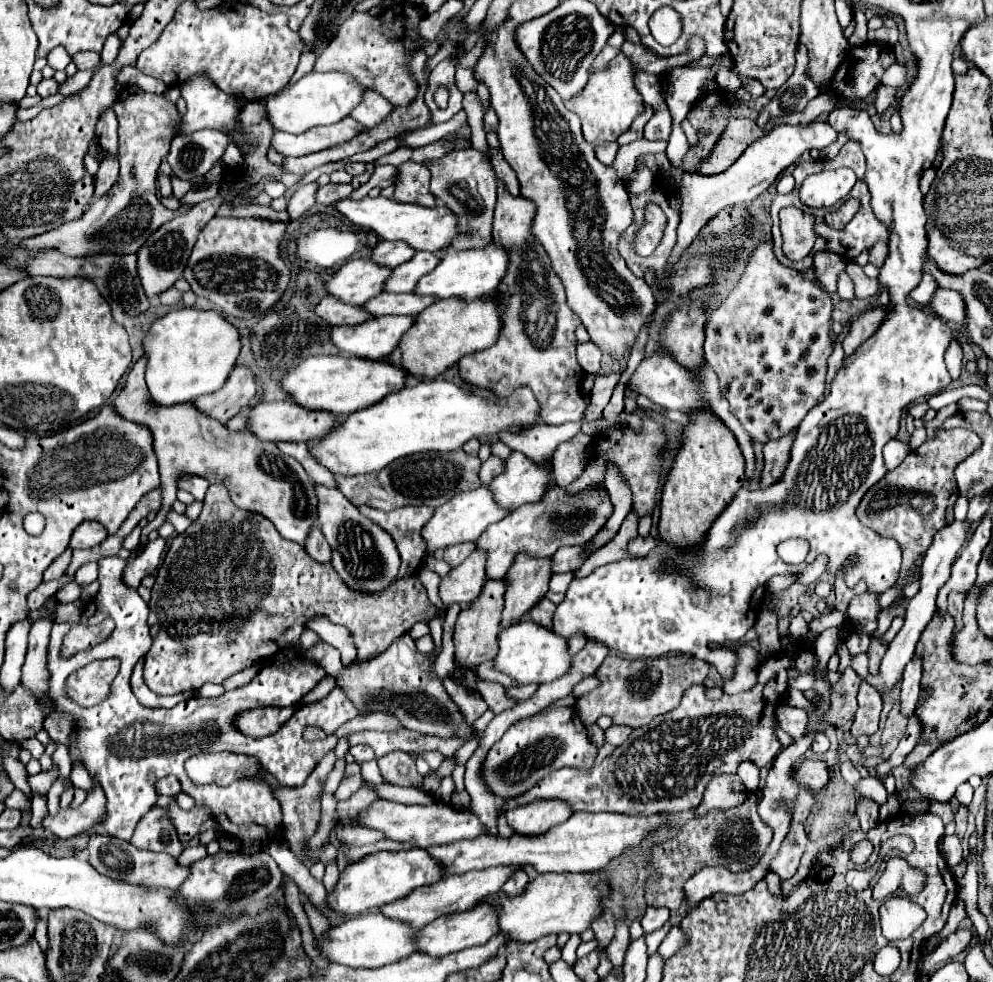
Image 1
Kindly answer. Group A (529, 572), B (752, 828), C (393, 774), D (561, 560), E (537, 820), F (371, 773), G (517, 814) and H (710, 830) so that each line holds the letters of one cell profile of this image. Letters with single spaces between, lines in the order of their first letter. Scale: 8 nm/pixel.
A
B H
C
D
E G
F

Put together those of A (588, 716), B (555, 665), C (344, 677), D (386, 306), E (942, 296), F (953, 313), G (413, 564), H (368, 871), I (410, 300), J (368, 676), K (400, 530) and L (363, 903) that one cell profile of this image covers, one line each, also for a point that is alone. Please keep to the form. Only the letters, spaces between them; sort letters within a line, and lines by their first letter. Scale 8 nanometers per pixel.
A
B
C J
D I
E F
G K
H L

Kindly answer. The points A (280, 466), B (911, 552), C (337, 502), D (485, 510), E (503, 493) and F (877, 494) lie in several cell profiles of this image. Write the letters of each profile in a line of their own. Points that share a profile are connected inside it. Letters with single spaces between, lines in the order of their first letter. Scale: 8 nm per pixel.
A
B F
C
D
E

